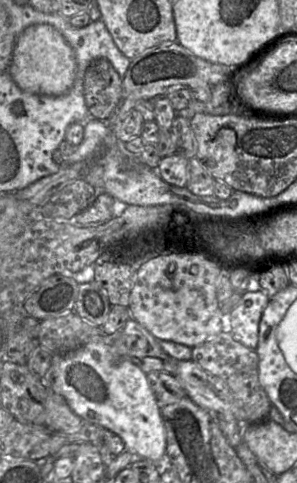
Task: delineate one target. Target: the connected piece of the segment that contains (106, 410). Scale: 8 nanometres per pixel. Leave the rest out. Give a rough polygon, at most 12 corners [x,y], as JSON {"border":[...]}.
{"border":[[102,341],[53,355],[51,389],[127,451],[166,456],[147,374]]}

